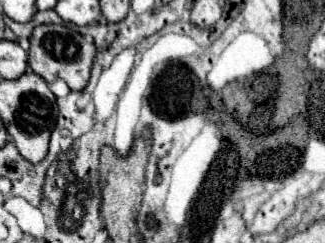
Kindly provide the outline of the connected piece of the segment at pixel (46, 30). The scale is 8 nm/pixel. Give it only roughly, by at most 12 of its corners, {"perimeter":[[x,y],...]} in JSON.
{"perimeter":[[65,24],[29,38],[29,68],[83,90],[95,46]]}

